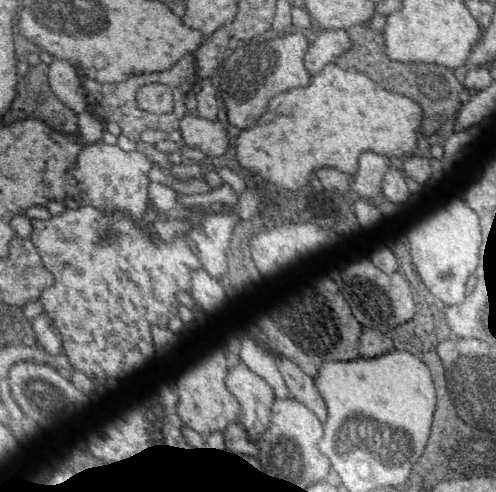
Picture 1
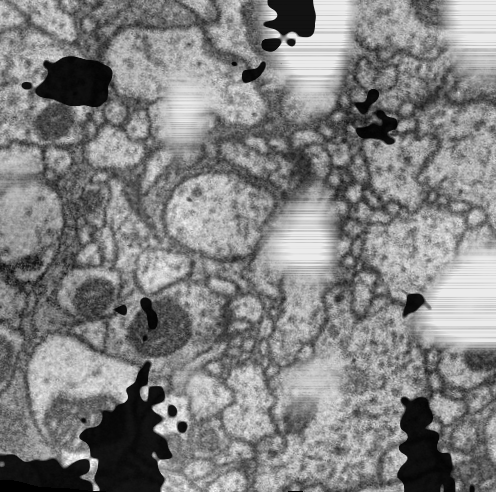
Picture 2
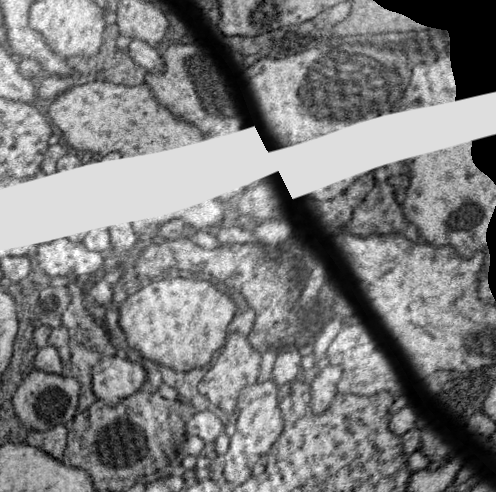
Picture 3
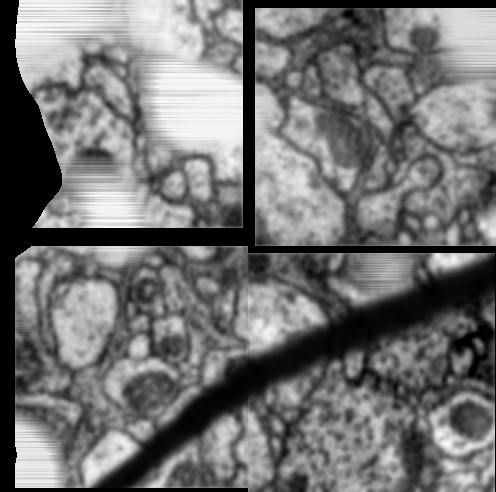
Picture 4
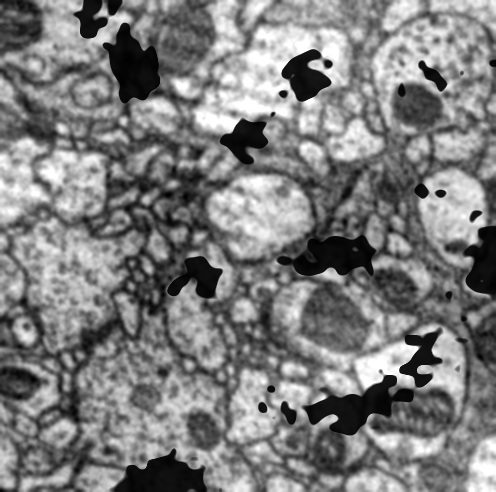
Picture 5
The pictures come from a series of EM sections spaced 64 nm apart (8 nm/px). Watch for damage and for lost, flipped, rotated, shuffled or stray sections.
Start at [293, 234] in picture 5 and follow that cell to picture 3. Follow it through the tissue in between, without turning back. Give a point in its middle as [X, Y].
[181, 322]

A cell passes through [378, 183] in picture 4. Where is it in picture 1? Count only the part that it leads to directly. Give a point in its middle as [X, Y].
[208, 108]

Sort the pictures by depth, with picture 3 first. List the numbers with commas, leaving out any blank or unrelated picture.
3, 2, 5, 1, 4

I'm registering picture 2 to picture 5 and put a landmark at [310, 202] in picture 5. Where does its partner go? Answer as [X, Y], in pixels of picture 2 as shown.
[170, 205]

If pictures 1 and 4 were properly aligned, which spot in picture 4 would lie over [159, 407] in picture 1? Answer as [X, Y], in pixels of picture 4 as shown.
[289, 481]

